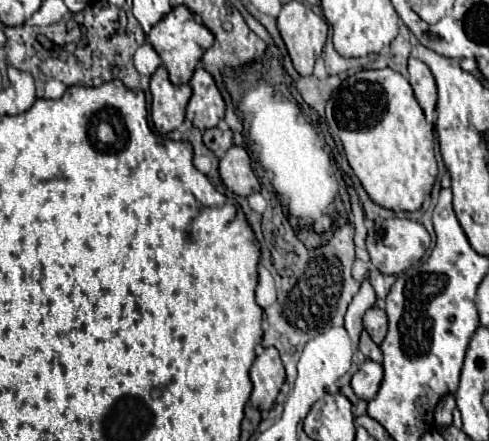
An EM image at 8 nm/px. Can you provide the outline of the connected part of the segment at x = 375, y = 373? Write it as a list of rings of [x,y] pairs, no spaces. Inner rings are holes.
[[[365,360],[361,364],[361,368],[353,374],[351,378],[351,388],[355,390],[357,398],[363,398],[363,400],[371,400],[379,386],[381,386],[381,380],[383,380],[383,368],[379,362],[373,362],[373,360]]]

